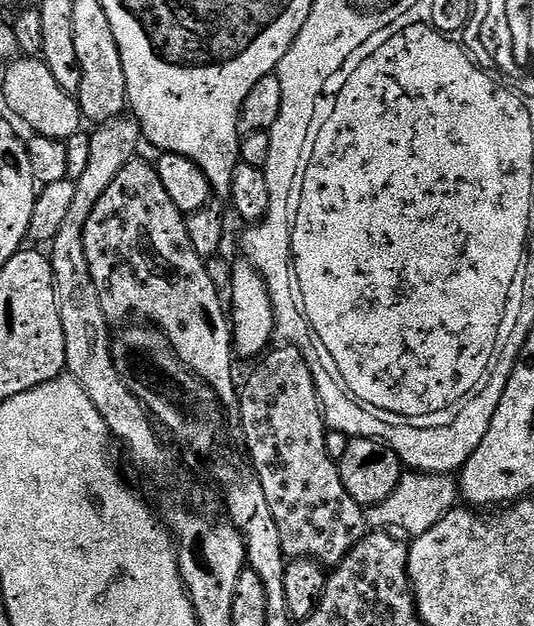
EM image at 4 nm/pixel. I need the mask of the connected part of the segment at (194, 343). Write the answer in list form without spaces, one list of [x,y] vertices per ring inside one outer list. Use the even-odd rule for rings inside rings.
[[[134,159],[130,163],[126,163],[126,167],[122,167],[122,171],[118,171],[114,183],[110,183],[110,187],[106,187],[106,195],[102,195],[102,199],[98,199],[98,203],[94,203],[94,211],[90,211],[90,219],[86,219],[86,231],[84,232],[86,259],[90,262],[90,275],[94,278],[94,287],[98,287],[98,299],[102,299],[102,311],[106,311],[106,319],[110,323],[139,319],[141,322],[151,323],[156,328],[161,329],[166,335],[166,339],[170,339],[178,359],[182,359],[184,365],[188,366],[197,377],[201,377],[218,394],[221,405],[225,407],[235,406],[238,401],[238,381],[236,385],[235,379],[232,378],[232,361],[234,362],[232,323],[226,312],[225,302],[224,305],[220,302],[216,281],[208,274],[208,269],[204,266],[207,265],[205,258],[200,257],[198,251],[194,251],[194,243],[190,243],[190,235],[186,235],[185,214],[180,213],[178,207],[174,207],[174,202],[171,201],[170,194],[166,192],[166,187],[162,187],[162,179],[158,179],[155,164],[151,160],[140,160]]]

